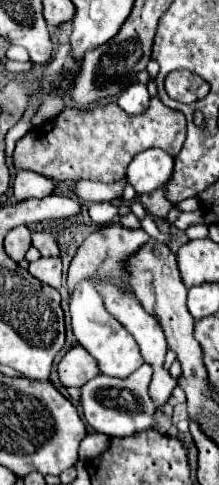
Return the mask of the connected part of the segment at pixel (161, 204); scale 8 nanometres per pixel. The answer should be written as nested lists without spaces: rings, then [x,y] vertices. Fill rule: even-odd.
[[[156,189],[152,193],[144,193],[144,195],[140,195],[140,199],[142,199],[142,205],[148,209],[148,213],[154,215],[154,217],[162,217],[164,219],[166,213],[172,209],[170,201],[166,201],[166,197],[164,197],[164,189]]]

